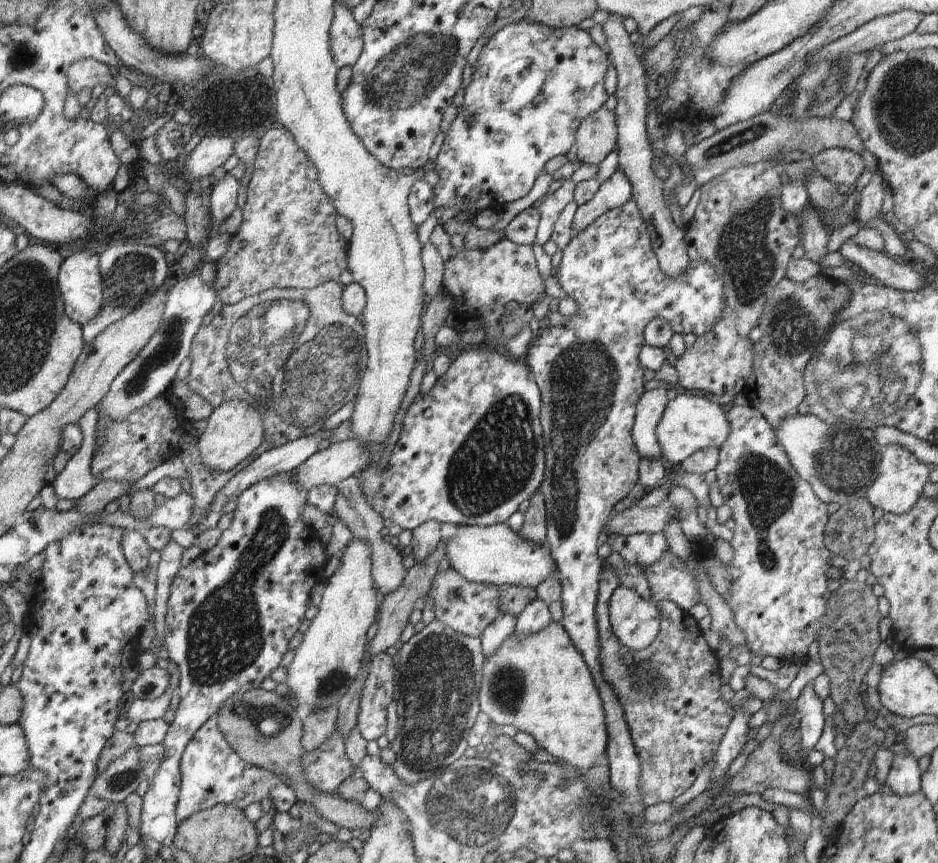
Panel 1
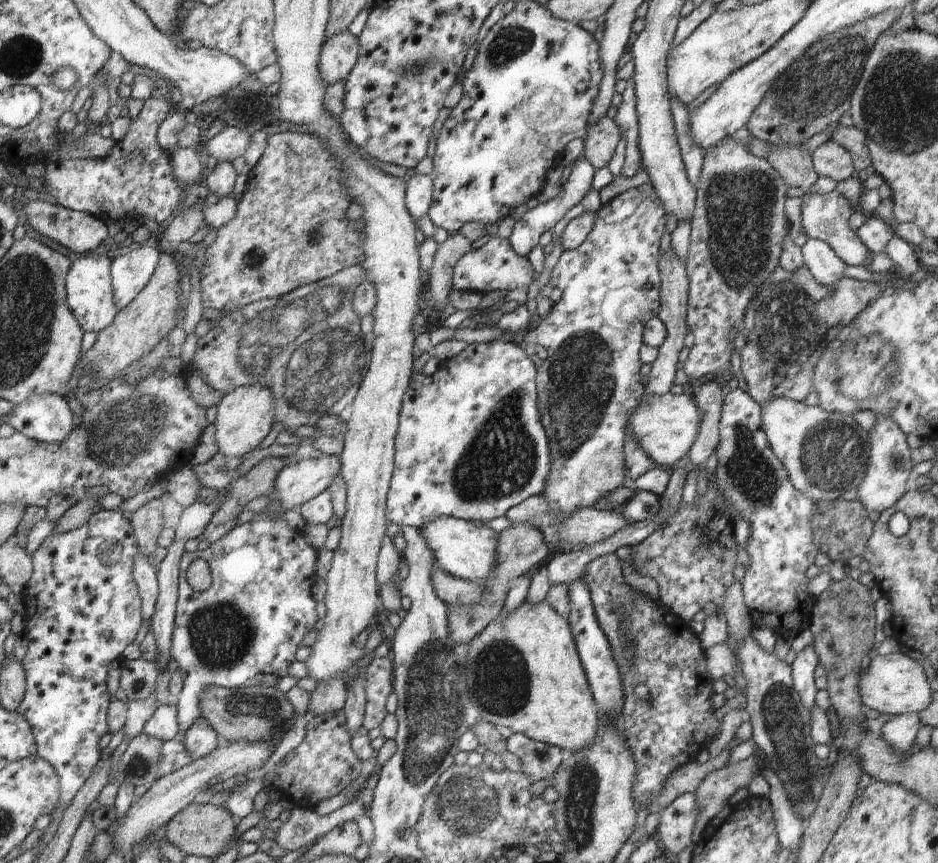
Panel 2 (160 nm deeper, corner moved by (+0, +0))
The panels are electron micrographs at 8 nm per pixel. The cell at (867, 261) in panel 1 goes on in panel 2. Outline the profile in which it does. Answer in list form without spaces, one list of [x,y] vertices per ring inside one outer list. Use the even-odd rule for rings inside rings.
[[[836,190],[825,194],[812,193],[810,196],[804,194],[802,198],[801,217],[805,234],[810,239],[826,242],[847,266],[866,266],[870,251],[864,246],[857,233],[848,228],[848,219],[854,212],[848,200]]]

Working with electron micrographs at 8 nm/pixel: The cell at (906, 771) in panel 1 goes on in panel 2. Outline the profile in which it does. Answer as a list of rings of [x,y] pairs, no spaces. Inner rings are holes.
[[[916,713],[894,715],[881,728],[881,735],[895,748],[905,753],[914,745],[916,733],[922,726]]]

